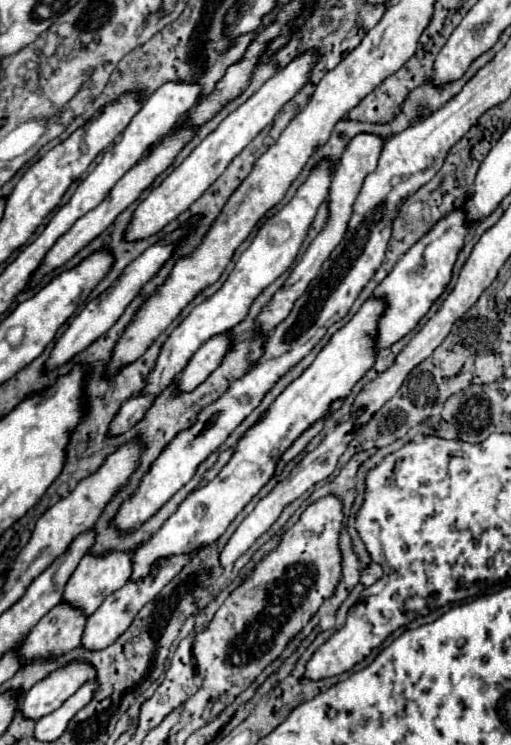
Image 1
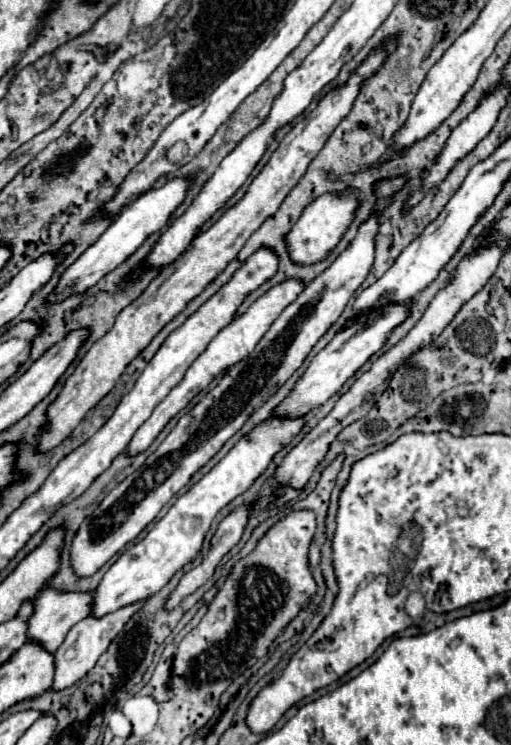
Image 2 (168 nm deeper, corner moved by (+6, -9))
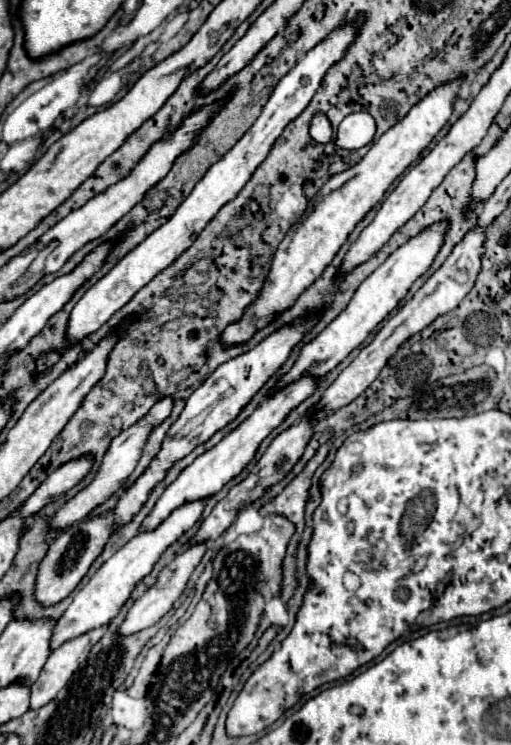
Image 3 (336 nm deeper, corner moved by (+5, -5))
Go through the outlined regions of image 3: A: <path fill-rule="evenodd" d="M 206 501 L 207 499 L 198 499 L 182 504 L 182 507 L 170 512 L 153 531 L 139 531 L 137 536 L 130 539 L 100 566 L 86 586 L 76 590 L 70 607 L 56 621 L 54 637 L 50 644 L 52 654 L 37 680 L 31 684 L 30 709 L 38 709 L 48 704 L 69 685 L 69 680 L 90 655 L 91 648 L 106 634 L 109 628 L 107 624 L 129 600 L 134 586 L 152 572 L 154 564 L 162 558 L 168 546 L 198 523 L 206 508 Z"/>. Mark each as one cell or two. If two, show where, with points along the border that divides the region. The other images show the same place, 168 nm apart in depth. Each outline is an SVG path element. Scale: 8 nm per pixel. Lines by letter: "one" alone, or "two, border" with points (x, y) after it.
A: two, border (106, 625), (94, 627), (67, 639), (52, 651)

